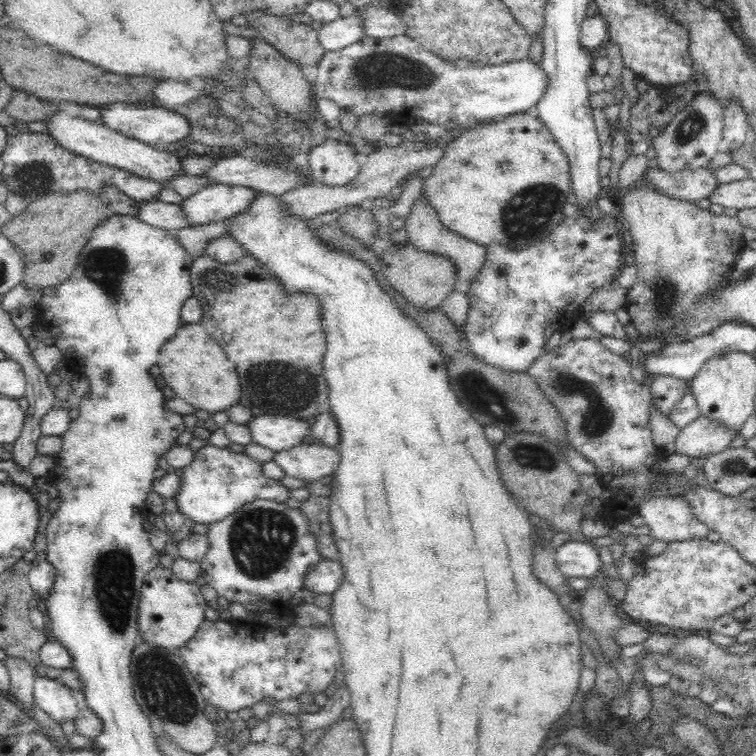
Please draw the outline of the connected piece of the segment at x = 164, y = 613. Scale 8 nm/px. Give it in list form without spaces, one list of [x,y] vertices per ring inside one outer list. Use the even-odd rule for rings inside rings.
[[[158,563],[146,574],[142,584],[137,616],[139,635],[144,642],[178,651],[198,632],[205,619],[204,610],[209,605],[200,591],[199,583],[181,580],[170,568],[162,568]]]

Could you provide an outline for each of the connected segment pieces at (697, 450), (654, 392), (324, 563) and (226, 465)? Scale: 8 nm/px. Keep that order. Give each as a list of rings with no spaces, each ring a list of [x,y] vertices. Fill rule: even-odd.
[[[700,415],[681,429],[675,444],[676,453],[688,455],[690,458],[707,457],[726,449],[736,435],[717,420]]]
[[[664,374],[652,376],[648,387],[651,392],[652,406],[657,406],[658,410],[665,415],[672,412],[672,408],[685,394],[690,393],[689,380]]]
[[[323,558],[307,573],[304,585],[306,585],[306,589],[310,589],[318,595],[332,594],[332,592],[336,592],[342,581],[344,581],[344,570],[340,561]]]
[[[206,444],[196,451],[194,460],[182,469],[182,476],[179,478],[180,490],[174,496],[178,510],[189,524],[200,522],[210,525],[224,520],[236,512],[236,509],[256,499],[285,503],[290,498],[291,489],[282,485],[278,479],[266,477],[262,473],[262,465],[263,463],[254,460],[246,453]]]

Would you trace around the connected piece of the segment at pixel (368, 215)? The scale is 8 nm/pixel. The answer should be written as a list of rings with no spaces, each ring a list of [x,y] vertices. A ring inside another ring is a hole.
[[[362,205],[345,207],[340,211],[337,222],[344,232],[356,237],[362,245],[370,249],[372,237],[376,233],[385,234],[373,218],[372,211]]]

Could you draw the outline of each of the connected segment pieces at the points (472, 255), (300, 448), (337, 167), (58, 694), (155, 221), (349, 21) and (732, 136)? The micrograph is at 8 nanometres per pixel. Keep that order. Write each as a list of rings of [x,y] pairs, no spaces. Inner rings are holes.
[[[420,194],[415,198],[405,218],[405,228],[410,242],[420,251],[436,253],[436,255],[442,255],[452,260],[457,270],[456,281],[466,282],[469,285],[473,276],[482,268],[485,248],[476,241],[466,239],[466,237],[450,231],[448,227],[444,227],[436,209],[428,203],[426,195]]]
[[[301,443],[280,452],[276,451],[273,460],[282,468],[285,475],[308,482],[332,475],[342,457],[338,446]]]
[[[326,139],[308,150],[308,164],[314,181],[344,186],[359,173],[361,159],[350,143]]]
[[[35,675],[33,689],[38,708],[47,712],[60,725],[78,714],[78,703],[74,699],[73,690],[60,681]]]
[[[160,200],[143,202],[136,217],[152,226],[171,233],[190,226],[190,219],[188,219],[188,215],[184,213],[182,205],[165,203]]]
[[[355,9],[352,14],[339,16],[336,20],[322,24],[317,37],[324,50],[337,51],[364,37],[364,19],[360,15],[360,9]]]
[[[730,100],[723,106],[723,148],[727,152],[737,149],[750,131],[748,115],[738,100]]]

